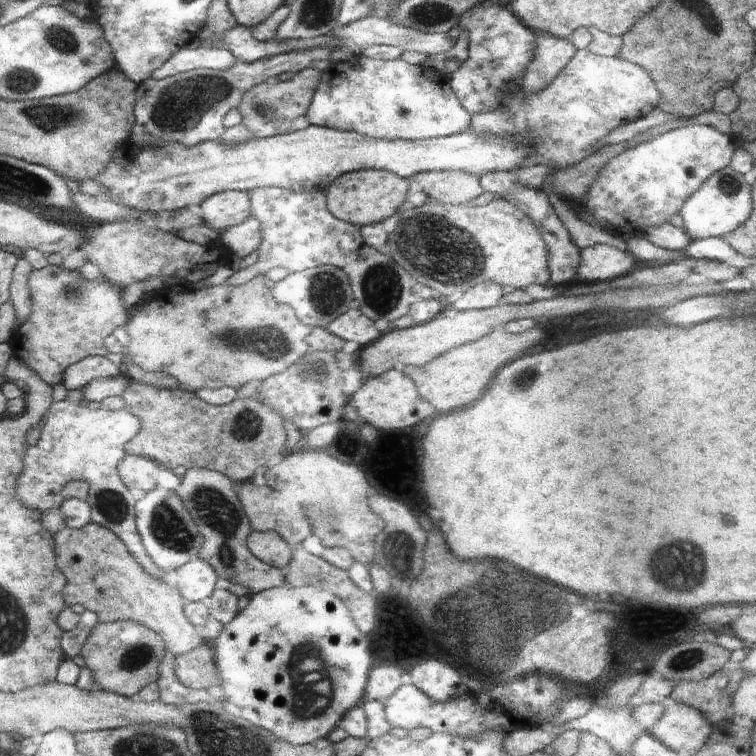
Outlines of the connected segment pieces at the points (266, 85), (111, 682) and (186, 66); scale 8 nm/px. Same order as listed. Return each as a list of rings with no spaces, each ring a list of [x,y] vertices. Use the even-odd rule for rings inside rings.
[[[308,67],[303,71],[298,71],[294,74],[293,78],[290,78],[290,80],[277,81],[271,79],[253,86],[246,94],[244,94],[243,101],[241,102],[242,116],[246,118],[244,124],[248,124],[250,108],[256,108],[256,106],[258,106],[258,110],[262,113],[262,110],[267,112],[267,108],[270,106],[270,108],[275,108],[275,111],[270,111],[273,115],[277,114],[281,118],[284,118],[282,122],[288,122],[288,133],[307,127],[309,122],[306,120],[306,113],[317,84],[320,82],[321,72],[321,70],[314,67]]]
[[[120,620],[120,622],[103,623],[98,622],[94,626],[94,630],[90,632],[90,636],[86,638],[80,655],[85,660],[85,666],[92,674],[94,674],[94,682],[97,688],[116,693],[126,698],[135,698],[137,693],[152,682],[156,682],[160,660],[164,656],[164,642],[157,632],[152,632],[150,628],[146,628],[144,624],[139,622],[128,622],[128,620]]]
[[[184,46],[178,52],[175,52],[160,68],[154,70],[149,78],[163,79],[194,69],[212,69],[226,72],[236,63],[236,57],[225,47],[219,49],[203,46],[188,49]]]

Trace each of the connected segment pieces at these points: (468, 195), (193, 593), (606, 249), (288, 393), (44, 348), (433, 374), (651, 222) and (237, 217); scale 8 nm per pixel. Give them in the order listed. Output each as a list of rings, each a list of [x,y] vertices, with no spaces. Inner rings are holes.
[[[420,172],[414,174],[422,192],[444,204],[466,204],[482,194],[478,178],[466,172]]]
[[[198,558],[177,568],[176,574],[178,574],[176,588],[180,596],[190,601],[208,598],[219,579],[214,568],[208,562],[202,562]]]
[[[596,244],[584,248],[578,266],[578,278],[582,282],[604,282],[604,280],[618,279],[624,272],[628,274],[634,268],[634,256],[624,254],[612,246]]]
[[[312,350],[302,356],[300,362],[294,362],[290,368],[286,367],[284,372],[266,378],[260,384],[258,394],[264,396],[264,404],[272,406],[278,414],[282,414],[282,418],[290,418],[300,430],[312,430],[318,424],[338,422],[342,409],[350,401],[350,396],[342,389],[341,371],[336,366],[336,357],[332,352]]]
[[[46,266],[42,270],[34,270],[30,274],[30,292],[32,292],[32,304],[38,306],[38,328],[54,328],[56,332],[22,332],[22,326],[18,328],[16,340],[22,342],[10,342],[12,354],[22,360],[28,368],[32,368],[46,384],[60,384],[64,370],[92,354],[106,356],[108,350],[104,348],[104,338],[112,334],[116,328],[124,326],[128,322],[128,314],[122,308],[122,288],[114,286],[104,280],[82,280],[78,272]]]
[[[532,328],[522,334],[508,334],[504,330],[492,330],[488,336],[476,342],[468,342],[464,346],[452,348],[436,356],[432,362],[424,366],[408,366],[406,374],[414,380],[418,394],[424,400],[428,400],[438,412],[450,412],[458,406],[472,406],[476,400],[480,400],[484,388],[490,384],[496,372],[504,366],[504,362],[512,362],[520,358],[522,352],[540,344],[542,340],[544,340],[544,332],[540,328]]]
[[[686,126],[666,132],[612,158],[590,186],[584,206],[594,218],[602,220],[602,224],[612,224],[618,232],[640,234],[646,226],[658,226],[670,220],[682,202],[696,192],[712,172],[730,164],[732,154],[734,146],[730,136],[710,126]]]
[[[244,191],[218,192],[202,201],[204,220],[218,230],[239,225],[252,217],[251,198]]]

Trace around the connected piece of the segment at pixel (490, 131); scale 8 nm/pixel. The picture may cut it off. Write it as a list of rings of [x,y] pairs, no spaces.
[[[578,50],[576,58],[568,62],[560,72],[560,78],[556,78],[546,90],[540,90],[530,98],[516,94],[516,98],[500,110],[480,114],[480,118],[474,116],[472,132],[486,142],[492,138],[514,138],[512,142],[532,146],[526,160],[536,166],[546,164],[548,168],[568,168],[570,164],[578,164],[580,158],[598,152],[602,146],[600,140],[614,128],[650,114],[658,102],[660,96],[654,82],[640,66]]]

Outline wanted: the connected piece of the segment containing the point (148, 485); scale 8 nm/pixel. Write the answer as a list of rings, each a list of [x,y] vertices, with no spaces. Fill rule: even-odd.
[[[124,456],[118,466],[118,476],[129,491],[148,492],[157,486],[174,490],[180,484],[179,476],[160,469],[154,460],[142,456]]]

